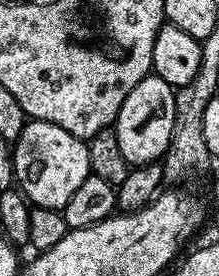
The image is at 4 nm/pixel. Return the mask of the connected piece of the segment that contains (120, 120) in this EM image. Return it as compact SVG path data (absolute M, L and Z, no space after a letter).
M143 77L141 83L137 83L137 87L125 95L125 103L121 103L121 111L115 116L113 128L128 166L148 165L167 154L169 139L173 135L174 114L175 89L160 77Z

